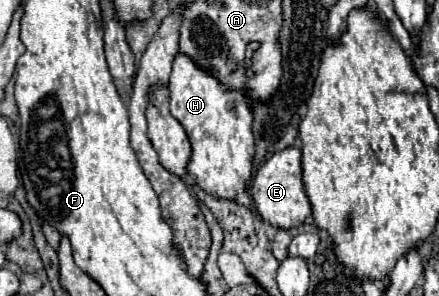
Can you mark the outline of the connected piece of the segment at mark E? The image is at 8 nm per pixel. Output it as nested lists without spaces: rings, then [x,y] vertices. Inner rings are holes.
[[[287,147],[275,153],[269,161],[265,161],[253,179],[251,197],[263,221],[279,229],[299,227],[311,215],[311,205],[309,205],[309,199],[305,195],[305,187],[301,181],[301,149]]]

